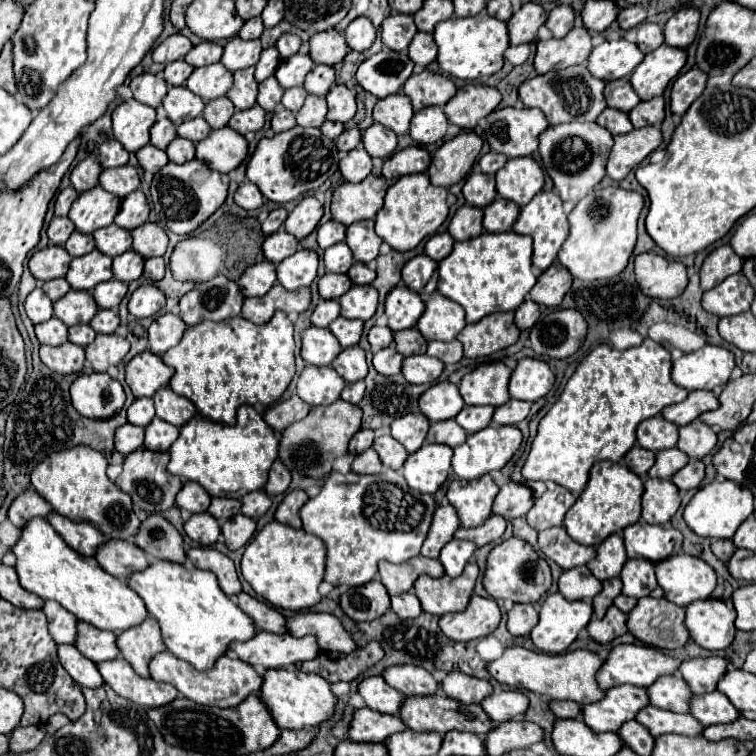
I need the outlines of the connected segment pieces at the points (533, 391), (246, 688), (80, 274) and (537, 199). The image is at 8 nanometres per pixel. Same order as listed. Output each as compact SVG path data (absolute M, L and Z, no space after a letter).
M523 358L511 374L509 394L515 400L535 402L553 388L555 376L545 360Z
M163 652L151 660L149 670L151 670L151 676L155 682L167 682L167 684L175 686L185 698L199 702L203 706L217 706L217 708L233 708L233 706L241 704L249 694L259 692L261 684L263 684L261 674L253 666L247 666L247 662L243 662L239 658L231 660L229 656L219 658L219 662L215 662L215 670L199 672L191 664L175 658L171 652Z
M93 250L91 254L79 256L71 260L71 268L67 272L67 282L73 290L93 290L97 284L107 282L113 278L111 272L111 256Z
M545 190L535 194L533 200L521 208L513 224L513 232L529 234L533 238L533 266L539 270L547 270L555 262L557 252L567 238L567 230L569 226L567 226L567 216L563 214L561 208L561 198L555 192L545 192Z

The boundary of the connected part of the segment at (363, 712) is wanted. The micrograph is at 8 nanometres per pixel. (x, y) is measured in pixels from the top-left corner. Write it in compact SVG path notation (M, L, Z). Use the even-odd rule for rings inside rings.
M359 708L353 716L349 736L355 742L385 742L391 734L403 730L407 730L407 726L399 714L381 714L369 708Z

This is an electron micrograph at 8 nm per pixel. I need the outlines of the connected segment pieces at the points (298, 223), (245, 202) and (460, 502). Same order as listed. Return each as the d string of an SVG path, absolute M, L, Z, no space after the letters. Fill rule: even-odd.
M305 196L285 220L285 230L297 240L309 236L323 216L323 204L315 196Z
M243 182L239 184L237 192L235 192L235 204L241 206L243 210L255 210L263 204L263 194L259 192L259 188L251 182Z
M487 474L475 480L453 480L449 484L447 498L451 506L455 506L461 526L473 528L491 516L491 506L497 492L499 486Z

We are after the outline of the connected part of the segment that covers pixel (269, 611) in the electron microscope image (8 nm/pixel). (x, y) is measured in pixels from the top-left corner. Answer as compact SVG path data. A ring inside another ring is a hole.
M241 592L237 596L237 606L255 620L257 630L267 630L273 634L287 634L289 632L285 626L285 616L279 610L275 610L273 606L269 606L245 592Z

